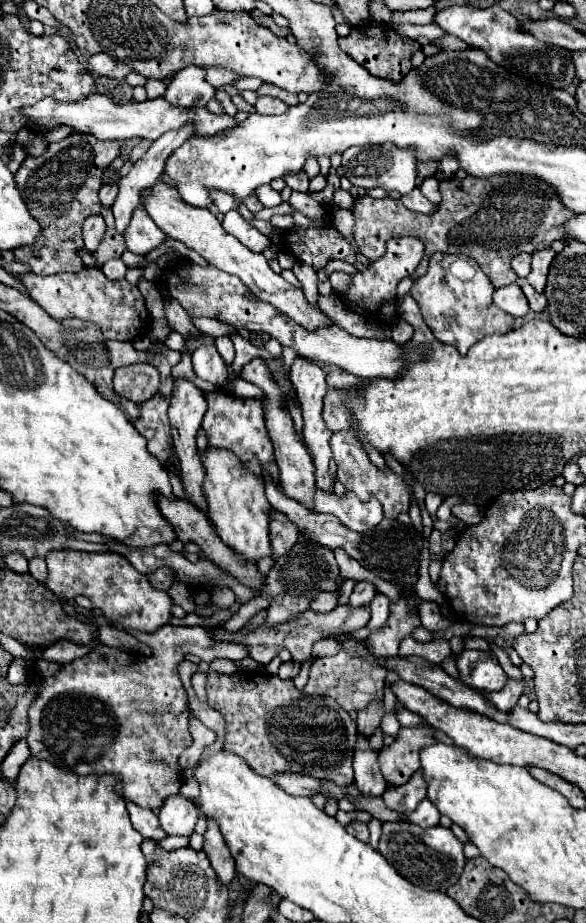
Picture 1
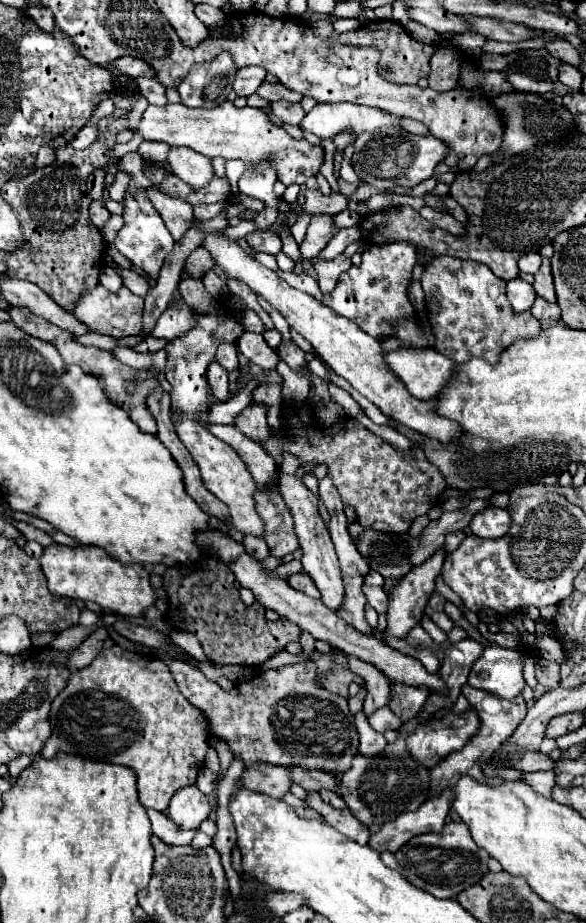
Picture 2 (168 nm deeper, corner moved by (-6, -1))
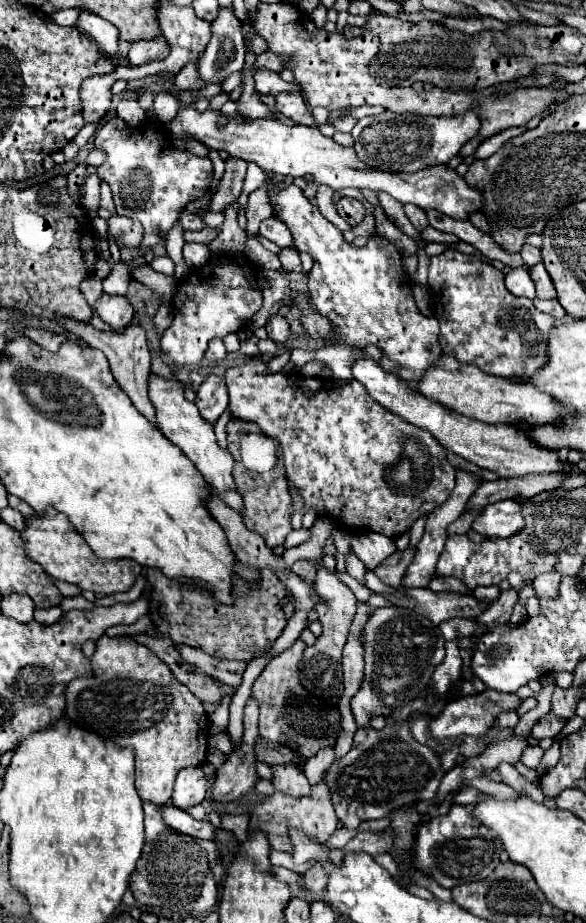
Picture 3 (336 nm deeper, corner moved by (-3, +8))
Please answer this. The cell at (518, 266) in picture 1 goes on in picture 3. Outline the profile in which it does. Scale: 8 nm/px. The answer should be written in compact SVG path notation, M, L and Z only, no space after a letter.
M527 244L521 248L521 256L523 256L527 266L535 266L535 264L541 262L541 250L533 248L533 246L527 246Z

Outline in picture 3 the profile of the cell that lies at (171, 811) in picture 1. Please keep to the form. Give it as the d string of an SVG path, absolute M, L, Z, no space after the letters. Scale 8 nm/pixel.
M193 766L193 768L183 768L177 774L171 800L177 808L187 808L201 804L205 794L207 794L207 778L203 774L203 768Z

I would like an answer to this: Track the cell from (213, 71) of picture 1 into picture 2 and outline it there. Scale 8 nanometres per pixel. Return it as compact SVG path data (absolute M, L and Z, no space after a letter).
M244 67L244 69L240 69L236 73L236 81L232 83L234 93L242 95L242 97L248 97L248 95L256 93L256 89L260 87L264 75L266 75L266 71L262 67Z

